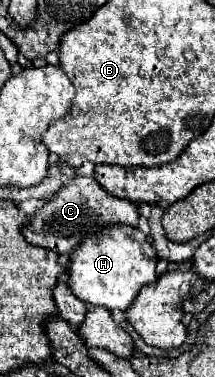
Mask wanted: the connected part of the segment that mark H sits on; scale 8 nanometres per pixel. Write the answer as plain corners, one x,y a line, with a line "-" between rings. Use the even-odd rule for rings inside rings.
106,225
102,231
86,237
70,253
68,287
86,305
102,305
106,309
128,309
138,291
156,281
156,251
140,229
130,225

